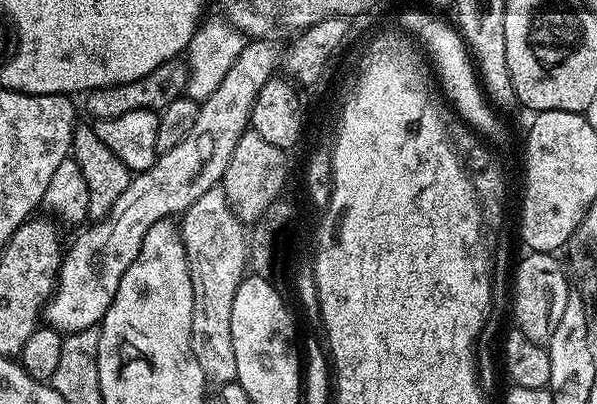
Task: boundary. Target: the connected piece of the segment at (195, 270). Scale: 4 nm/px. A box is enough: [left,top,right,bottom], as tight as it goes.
[181,186,249,384]

